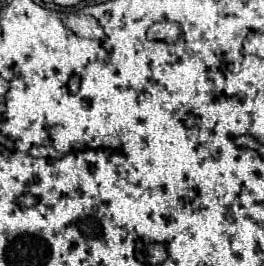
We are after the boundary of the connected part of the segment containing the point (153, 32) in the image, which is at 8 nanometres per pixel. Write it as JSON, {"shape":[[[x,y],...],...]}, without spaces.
{"shape":[[[160,20],[158,24],[152,24],[148,30],[150,40],[176,40],[180,34],[180,26],[174,24],[174,20]]]}

